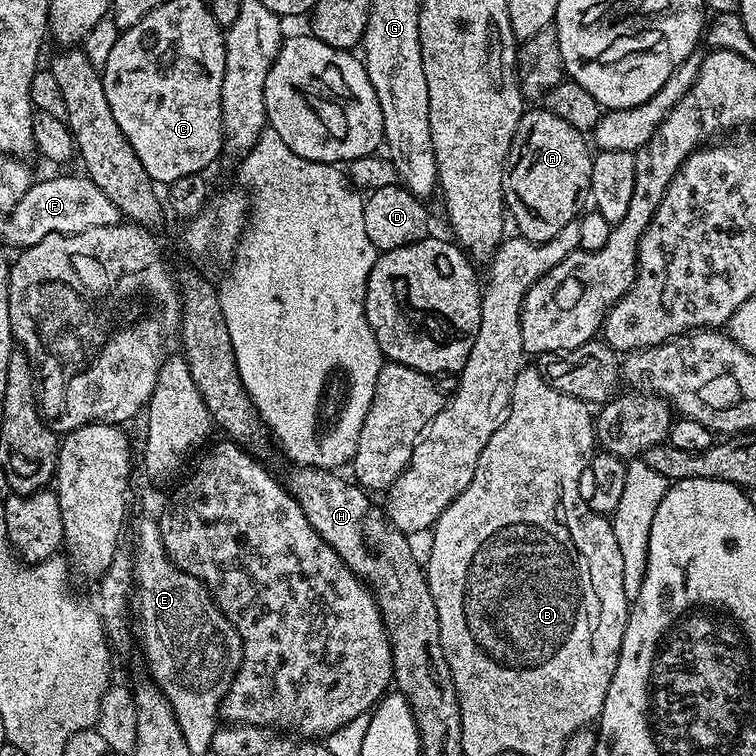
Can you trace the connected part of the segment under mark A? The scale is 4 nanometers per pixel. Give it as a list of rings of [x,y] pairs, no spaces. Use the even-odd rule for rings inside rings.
[[[543,106],[529,107],[518,122],[508,151],[508,161],[504,163],[504,203],[511,223],[512,220],[516,223],[515,231],[530,242],[541,244],[554,238],[554,234],[558,234],[562,226],[566,226],[581,215],[585,207],[584,200],[586,204],[592,191],[590,174],[594,155],[590,144],[588,149],[588,144],[584,140],[587,140],[585,133],[570,126],[570,122],[558,118],[558,114],[550,114]]]

